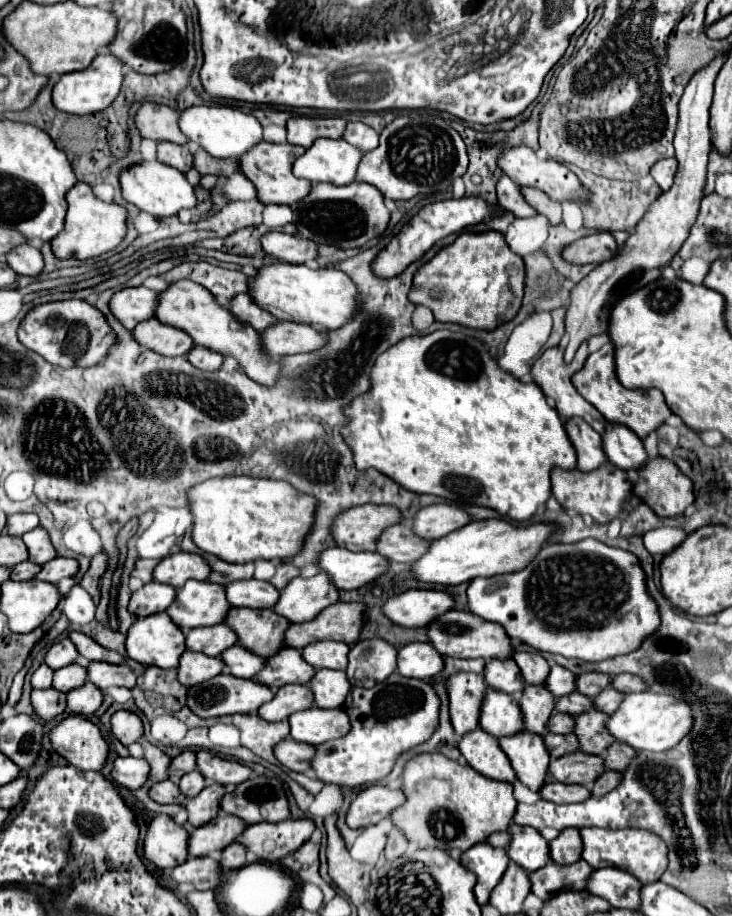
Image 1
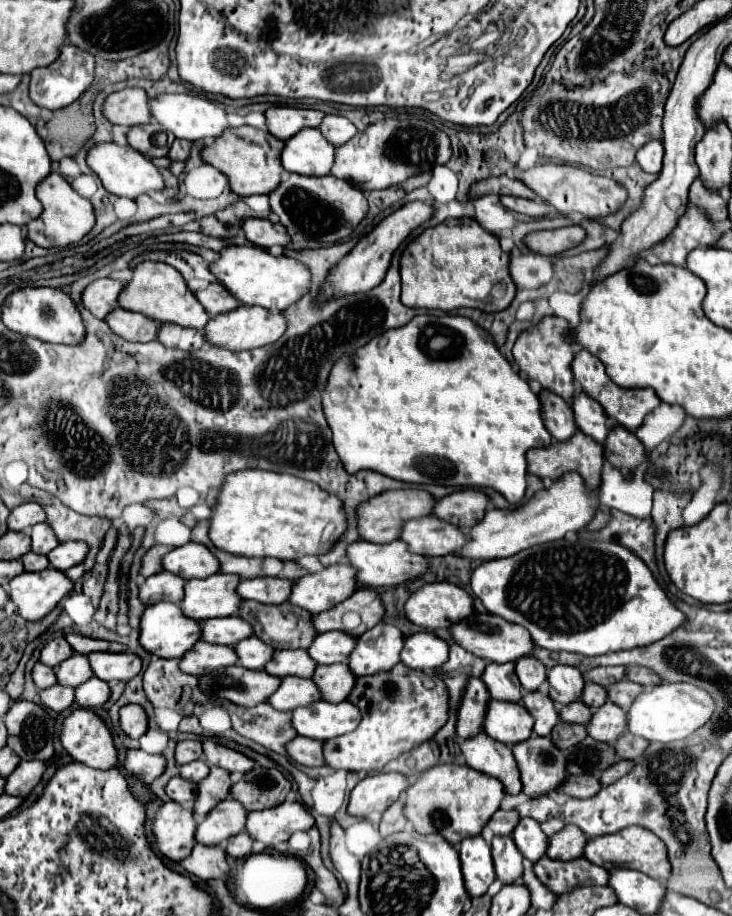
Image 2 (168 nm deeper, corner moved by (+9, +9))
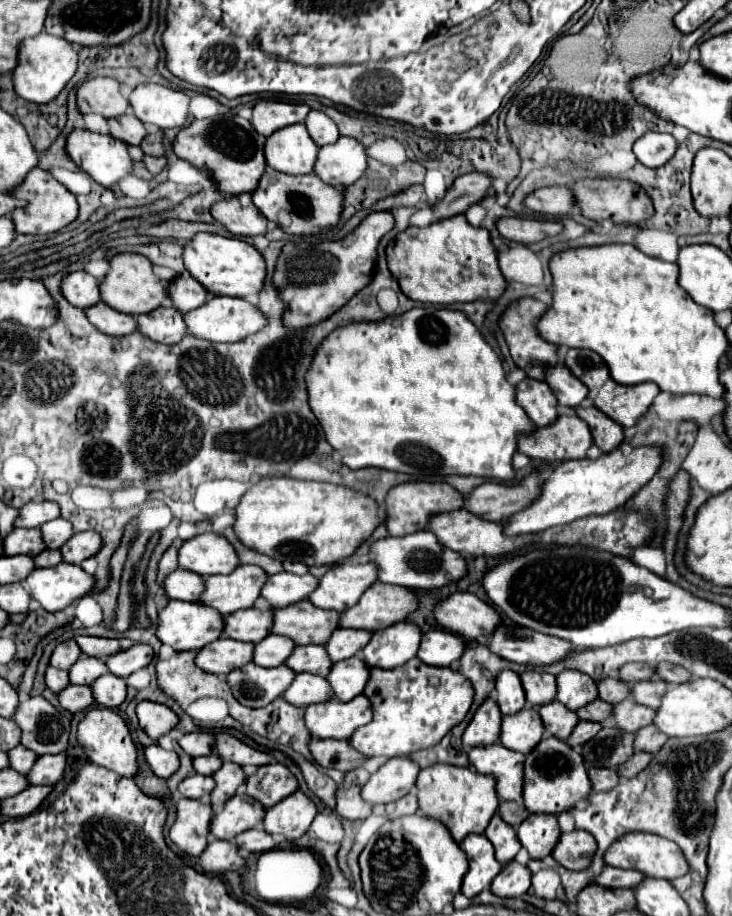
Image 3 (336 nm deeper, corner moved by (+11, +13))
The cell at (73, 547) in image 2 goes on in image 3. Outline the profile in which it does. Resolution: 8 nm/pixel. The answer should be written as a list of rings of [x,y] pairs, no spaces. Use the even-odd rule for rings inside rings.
[[[95,531],[75,533],[65,545],[61,545],[61,555],[65,563],[81,563],[83,559],[93,557],[101,549],[101,537]]]

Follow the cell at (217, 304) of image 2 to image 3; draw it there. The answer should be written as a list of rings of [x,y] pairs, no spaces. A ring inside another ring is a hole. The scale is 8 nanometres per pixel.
[[[185,271],[169,285],[169,297],[173,307],[177,307],[181,313],[189,313],[191,309],[197,309],[205,305],[205,301],[213,299],[213,293],[205,291],[205,287]]]

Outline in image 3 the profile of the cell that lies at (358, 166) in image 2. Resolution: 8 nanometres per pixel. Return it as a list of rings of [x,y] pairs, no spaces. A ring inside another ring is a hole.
[[[339,137],[335,143],[319,149],[315,175],[333,187],[349,187],[367,169],[367,149],[353,137]]]

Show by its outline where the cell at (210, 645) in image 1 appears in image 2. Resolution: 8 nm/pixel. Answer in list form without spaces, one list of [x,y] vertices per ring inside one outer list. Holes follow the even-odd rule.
[[[237,615],[207,619],[201,623],[201,631],[203,631],[203,641],[217,645],[235,645],[253,635],[251,625]]]

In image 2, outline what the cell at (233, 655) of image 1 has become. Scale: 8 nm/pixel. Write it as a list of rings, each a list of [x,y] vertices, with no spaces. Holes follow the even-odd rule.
[[[249,637],[249,639],[243,639],[243,643],[235,645],[235,653],[243,667],[261,671],[273,659],[275,649],[267,643],[263,643],[259,637]]]

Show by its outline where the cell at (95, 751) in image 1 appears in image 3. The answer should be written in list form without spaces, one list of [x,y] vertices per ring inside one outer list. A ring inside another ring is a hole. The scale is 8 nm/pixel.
[[[93,707],[85,713],[85,717],[81,719],[81,723],[77,725],[77,743],[85,749],[87,757],[101,765],[107,767],[119,775],[125,777],[133,777],[137,771],[137,749],[135,743],[129,735],[127,725],[123,723],[123,719],[113,711],[113,709],[105,709],[105,707]]]

